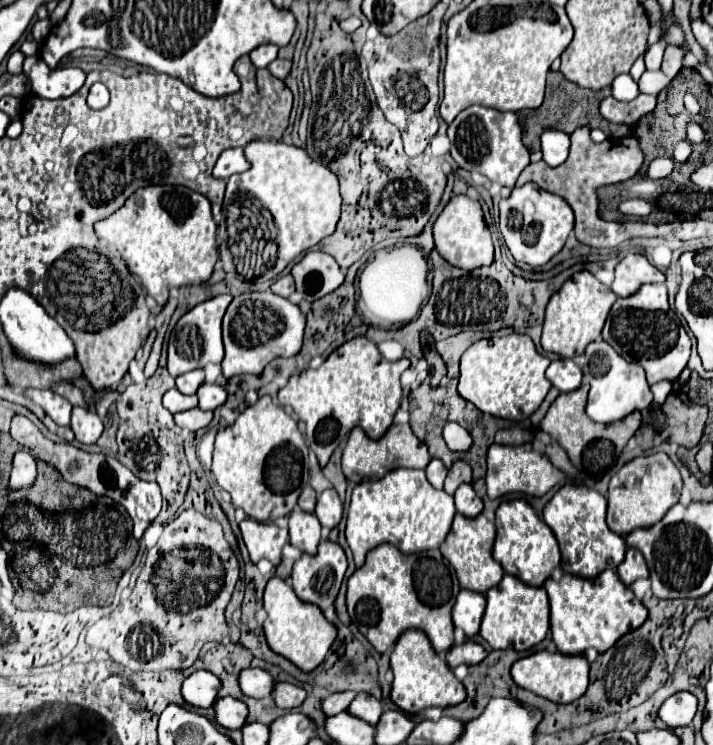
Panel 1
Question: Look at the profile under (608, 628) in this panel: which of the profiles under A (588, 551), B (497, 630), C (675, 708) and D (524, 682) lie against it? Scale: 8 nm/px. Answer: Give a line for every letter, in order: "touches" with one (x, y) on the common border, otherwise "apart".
A: touches (589, 577)
B: touches (548, 606)
C: apart
D: touches (568, 654)

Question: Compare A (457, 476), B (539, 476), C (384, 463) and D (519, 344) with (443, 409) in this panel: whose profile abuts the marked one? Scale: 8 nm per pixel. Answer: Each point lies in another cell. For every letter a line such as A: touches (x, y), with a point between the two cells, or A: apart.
A: touches (466, 462)
B: touches (486, 459)
C: touches (420, 439)
D: touches (472, 403)

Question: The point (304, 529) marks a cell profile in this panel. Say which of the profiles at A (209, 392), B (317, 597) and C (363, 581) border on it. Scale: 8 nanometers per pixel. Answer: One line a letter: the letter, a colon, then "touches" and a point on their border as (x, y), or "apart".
A: apart
B: touches (315, 552)
C: apart

